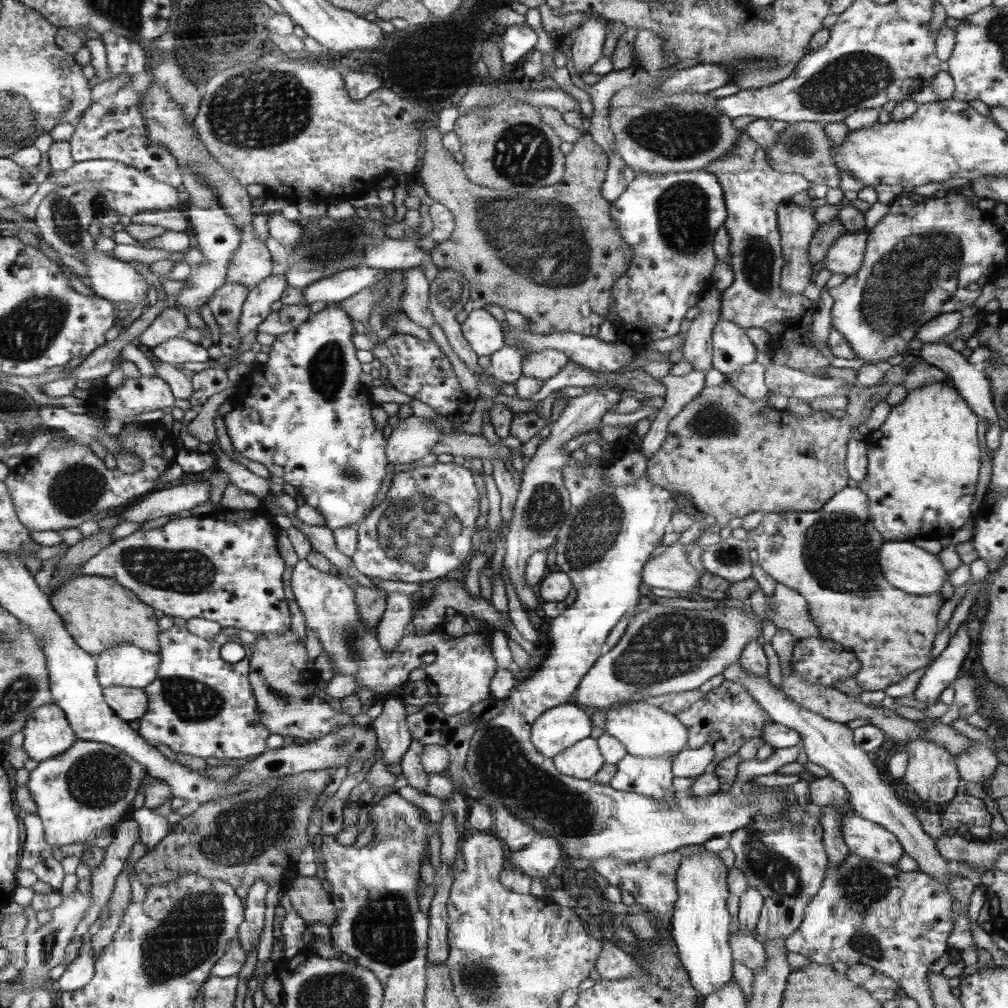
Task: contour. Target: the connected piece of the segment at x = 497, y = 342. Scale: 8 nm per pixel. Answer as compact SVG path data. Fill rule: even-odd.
M473 309L461 324L461 329L478 357L492 356L506 346L503 324L486 309Z

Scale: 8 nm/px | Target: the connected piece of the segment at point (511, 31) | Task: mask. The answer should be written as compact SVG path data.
M528 24L507 27L500 42L500 54L506 66L528 56L536 46L536 32Z

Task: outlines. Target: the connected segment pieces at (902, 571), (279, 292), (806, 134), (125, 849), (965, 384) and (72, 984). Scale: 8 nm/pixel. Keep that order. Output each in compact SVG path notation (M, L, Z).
M886 541L878 551L878 564L882 576L898 590L914 595L932 595L941 593L942 586L949 580L948 572L942 565L938 555L930 554L928 550L916 546L912 541Z
M274 275L262 281L261 284L249 289L244 301L241 317L238 321L239 336L246 336L251 330L257 330L260 323L271 313L270 306L280 300L288 286L284 275Z
M793 122L778 134L778 142L768 151L769 162L774 170L796 172L809 179L812 184L826 184L828 188L839 187L839 168L835 165L830 153L830 138L824 132L824 123Z
M134 819L120 821L116 825L115 837L104 849L104 860L92 871L91 897L93 903L86 910L84 918L77 926L75 936L82 936L107 906L115 887L116 877L123 871L126 859L131 853L134 843L139 839L139 825Z
M944 342L924 343L920 350L920 359L932 366L943 370L949 376L949 383L958 391L958 394L970 405L970 408L984 420L988 420L988 427L992 423L1000 423L997 410L992 402L992 389L990 379L984 373L981 366L971 364L964 355L952 350L950 345Z
M80 946L77 957L67 965L66 970L57 980L64 992L83 989L94 976L95 956L90 946Z

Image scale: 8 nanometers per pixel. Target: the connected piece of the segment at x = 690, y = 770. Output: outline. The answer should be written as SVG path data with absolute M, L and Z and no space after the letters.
M712 732L708 742L702 748L692 750L686 748L673 757L673 774L678 778L696 778L709 769L715 759L714 742L718 739L718 732Z

